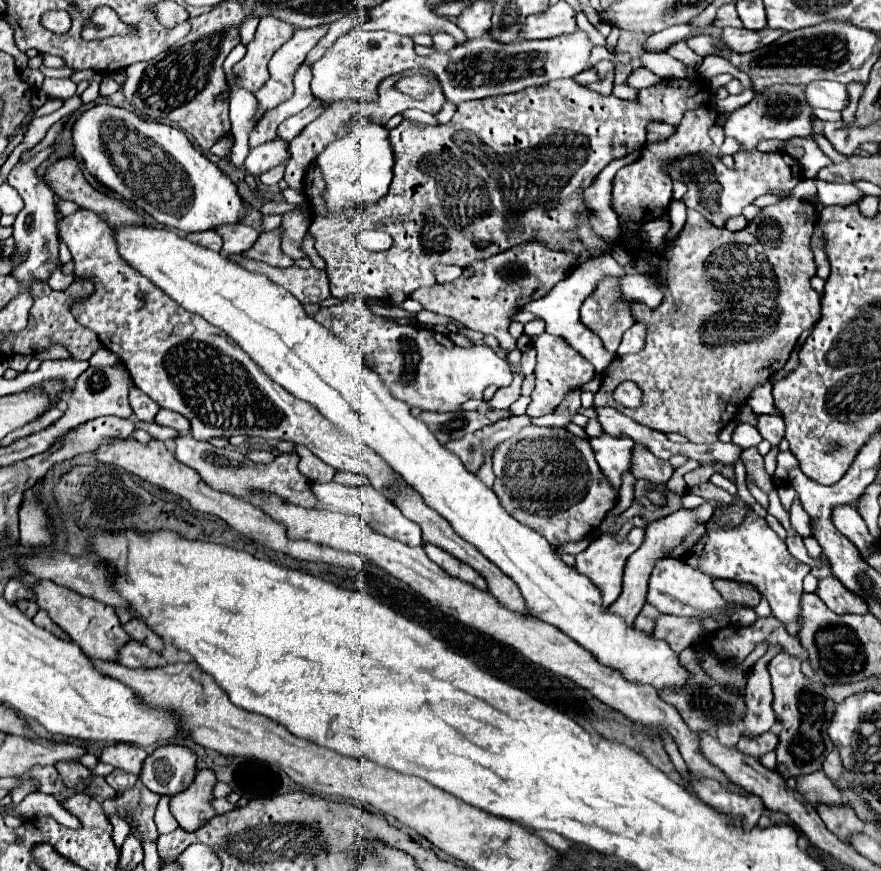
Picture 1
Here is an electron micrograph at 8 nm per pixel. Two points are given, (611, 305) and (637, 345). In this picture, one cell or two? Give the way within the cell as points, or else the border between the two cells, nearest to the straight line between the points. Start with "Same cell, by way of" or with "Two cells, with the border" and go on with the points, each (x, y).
Two cells, with the border (616, 355), (623, 334), (634, 323)

